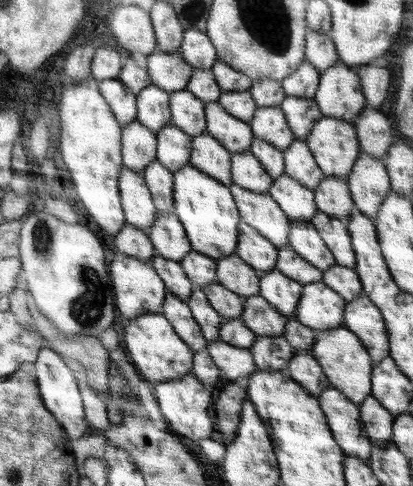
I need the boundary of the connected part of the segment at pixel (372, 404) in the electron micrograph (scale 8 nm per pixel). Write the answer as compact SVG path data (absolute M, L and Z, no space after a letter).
M372 395L359 406L364 431L372 445L388 445L391 443L393 421L395 416Z

